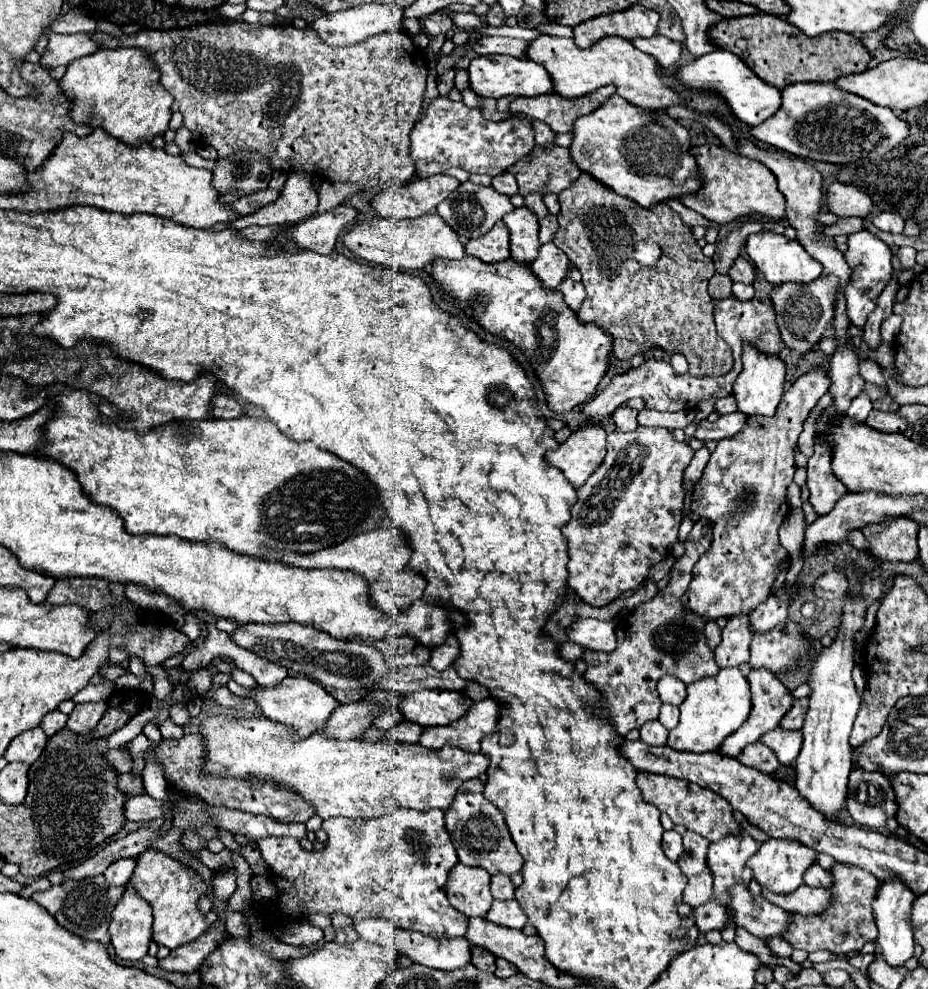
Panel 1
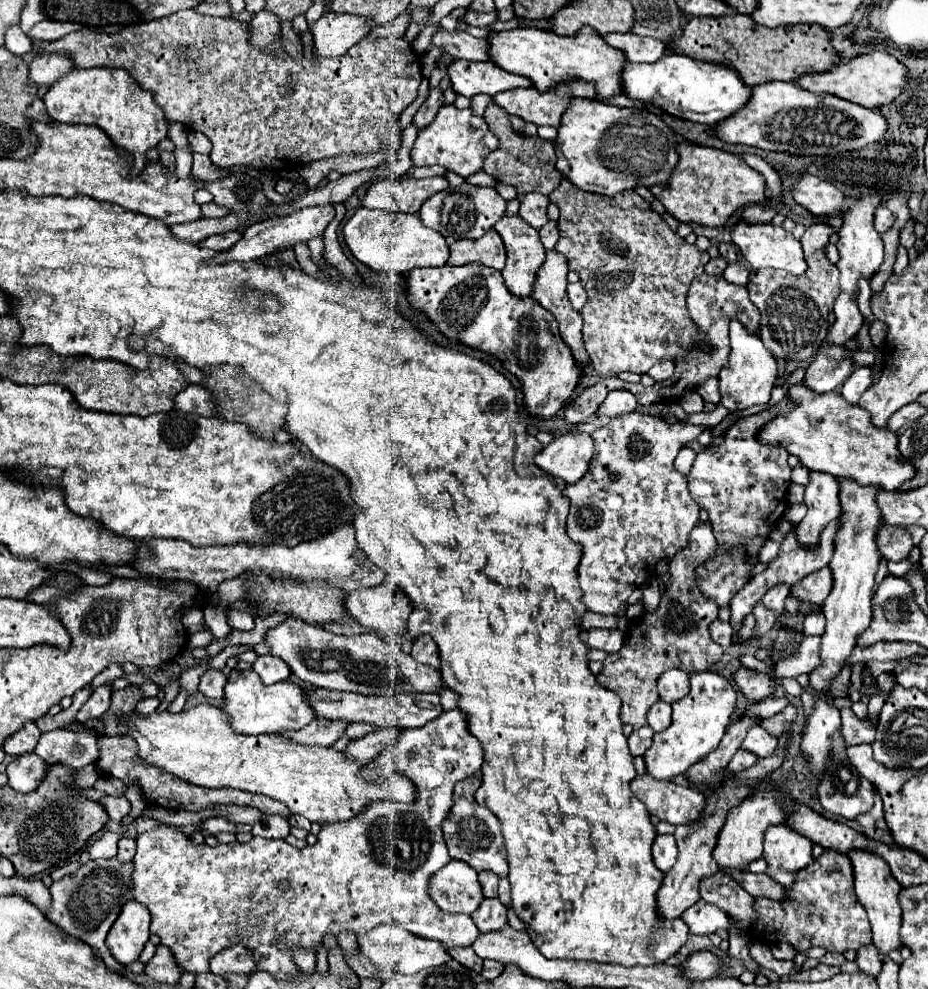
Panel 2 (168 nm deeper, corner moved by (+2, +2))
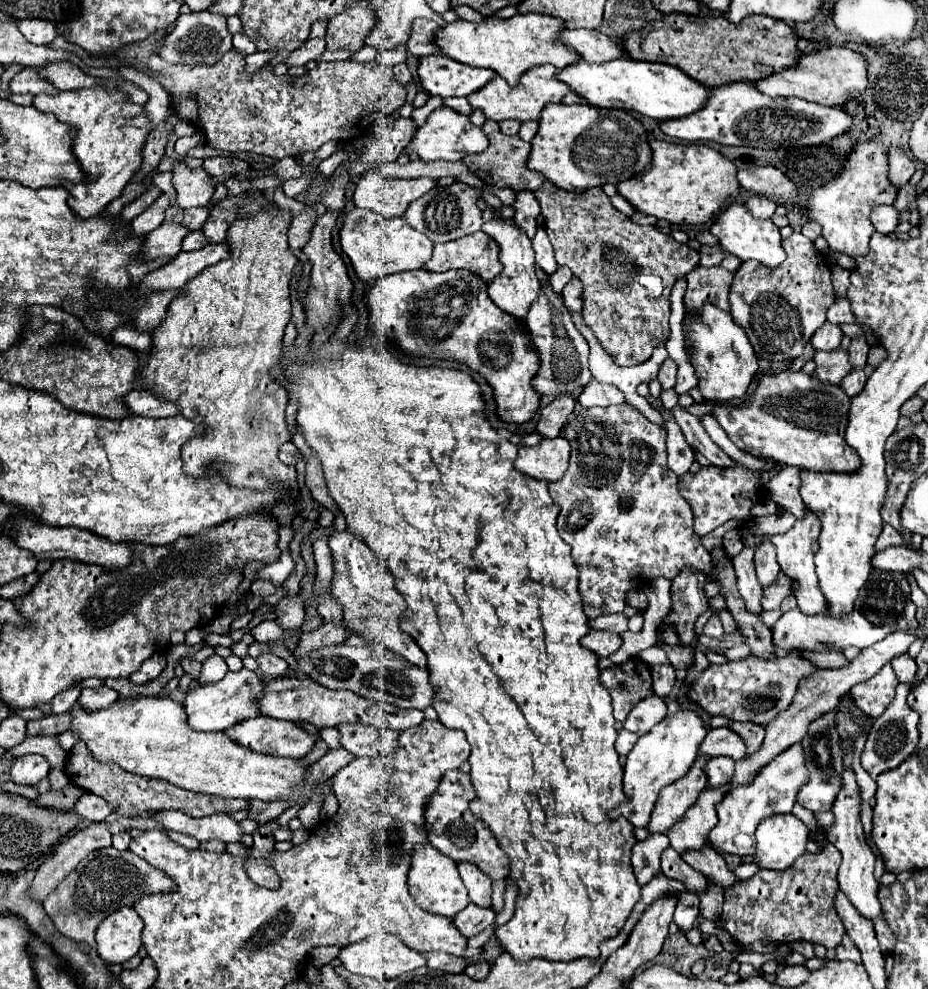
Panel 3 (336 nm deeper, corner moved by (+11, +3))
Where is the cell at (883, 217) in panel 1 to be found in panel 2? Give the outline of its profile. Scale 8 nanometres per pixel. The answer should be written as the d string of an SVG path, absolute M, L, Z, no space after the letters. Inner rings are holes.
M880 206L878 210L876 210L876 214L874 214L874 228L876 228L876 232L886 232L886 230L890 230L890 226L894 224L894 216L892 216L892 212L886 208L886 206Z

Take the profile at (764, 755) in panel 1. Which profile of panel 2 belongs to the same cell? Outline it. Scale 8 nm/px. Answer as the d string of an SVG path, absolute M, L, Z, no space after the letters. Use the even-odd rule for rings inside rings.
M740 748L740 750L734 754L734 758L730 760L728 768L738 774L738 772L748 770L750 766L754 766L754 762L758 762L758 756L756 756L756 754L750 754L750 750L742 750L742 748Z

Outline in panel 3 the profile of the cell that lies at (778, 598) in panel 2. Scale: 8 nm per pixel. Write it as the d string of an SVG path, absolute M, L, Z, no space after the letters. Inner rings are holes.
M763 539L755 547L755 569L757 569L757 579L763 587L777 581L777 575L781 569L775 559L775 545L769 539Z

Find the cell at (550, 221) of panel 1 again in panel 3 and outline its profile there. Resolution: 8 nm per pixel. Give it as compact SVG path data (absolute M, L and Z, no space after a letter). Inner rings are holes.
M541 227L537 229L537 235L533 239L533 249L535 249L535 261L537 261L537 265L547 275L553 275L559 269L559 265L557 265L557 261L553 257L553 247L551 247L551 243L547 239L547 233Z

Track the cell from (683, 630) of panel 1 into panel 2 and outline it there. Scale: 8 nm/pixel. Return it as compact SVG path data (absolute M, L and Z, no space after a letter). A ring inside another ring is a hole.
M700 521L691 531L684 550L680 550L670 562L670 588L662 592L660 608L656 612L644 612L642 616L630 620L630 630L626 630L626 640L620 652L608 654L602 662L602 672L596 680L616 692L622 698L620 718L624 724L634 728L646 726L646 714L654 702L658 702L656 680L668 668L680 668L688 674L700 674L716 664L724 650L712 642L708 626L718 616L718 606L706 600L694 580L696 564L702 564L717 548L710 522ZM696 546L696 548L694 548ZM698 554L698 558L696 558Z

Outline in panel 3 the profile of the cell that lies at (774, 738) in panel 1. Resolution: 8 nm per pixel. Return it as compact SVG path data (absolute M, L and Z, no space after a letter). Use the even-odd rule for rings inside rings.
M721 727L721 729L709 729L705 739L701 741L699 749L701 757L731 757L731 759L743 759L745 757L745 743L739 735L733 731Z

